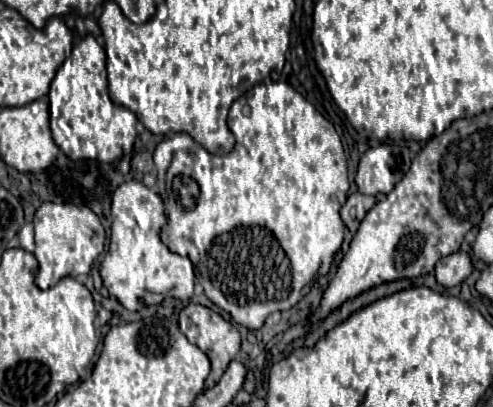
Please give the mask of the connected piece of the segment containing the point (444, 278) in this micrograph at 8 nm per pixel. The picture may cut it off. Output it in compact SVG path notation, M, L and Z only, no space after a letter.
M456 252L456 254L450 254L438 262L436 280L446 288L458 286L460 282L464 282L472 274L472 270L474 268L472 268L470 254Z

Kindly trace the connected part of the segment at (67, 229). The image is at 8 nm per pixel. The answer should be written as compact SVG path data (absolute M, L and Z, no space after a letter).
M44 202L36 210L34 220L34 255L38 258L38 274L36 284L40 290L52 288L60 278L64 276L80 276L88 274L92 268L92 262L102 254L104 242L106 242L106 230L98 216L86 208L76 204L54 204Z

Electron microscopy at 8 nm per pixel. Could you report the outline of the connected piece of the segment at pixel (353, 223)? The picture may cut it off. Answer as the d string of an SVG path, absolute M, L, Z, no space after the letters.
M354 192L348 196L348 202L342 206L342 220L348 226L348 230L354 234L358 230L358 224L366 216L366 212L376 204L374 196L366 196L360 192Z

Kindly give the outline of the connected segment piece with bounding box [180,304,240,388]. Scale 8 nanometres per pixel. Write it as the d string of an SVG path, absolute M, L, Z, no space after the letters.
M188 304L182 312L180 312L180 330L182 334L194 342L208 358L212 364L212 372L206 380L206 388L214 388L218 378L224 374L224 370L228 368L230 360L236 358L236 354L240 352L240 332L232 322L226 322L218 312L200 306L200 304Z

